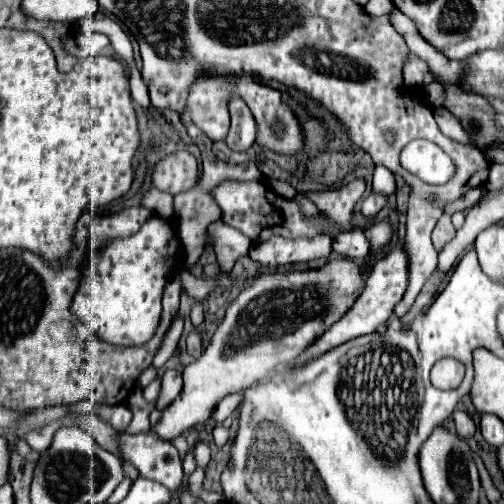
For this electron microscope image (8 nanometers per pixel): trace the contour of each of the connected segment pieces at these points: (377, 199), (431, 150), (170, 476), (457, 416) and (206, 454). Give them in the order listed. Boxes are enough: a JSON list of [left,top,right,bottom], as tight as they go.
[[362,194,382,218],[400,140,454,184],[120,432,182,492],[452,410,476,438],[194,442,210,470]]

